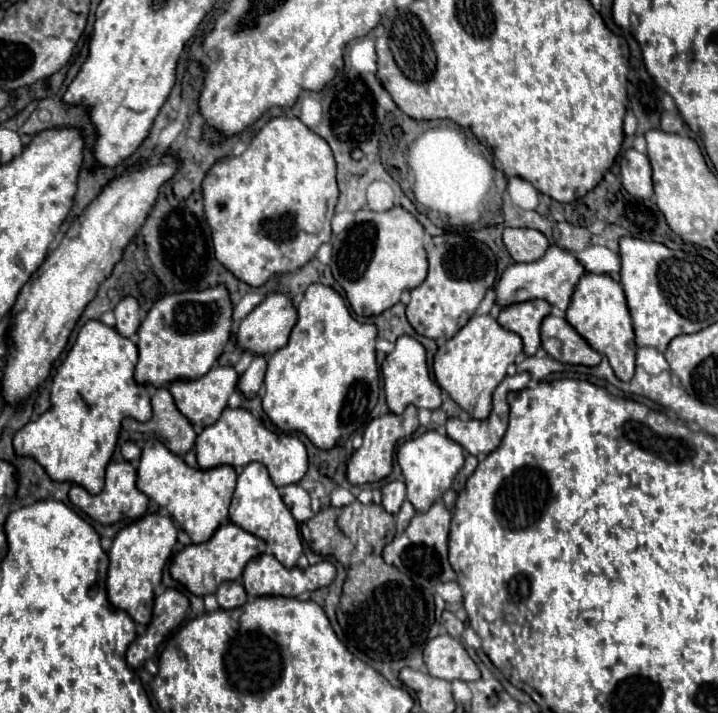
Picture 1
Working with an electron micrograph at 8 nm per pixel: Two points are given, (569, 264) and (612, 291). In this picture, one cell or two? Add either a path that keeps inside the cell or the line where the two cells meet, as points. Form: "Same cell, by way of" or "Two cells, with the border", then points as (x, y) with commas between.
Two cells, with the border (564, 315), (566, 310), (568, 310), (568, 306), (570, 306), (570, 302), (572, 302), (572, 294), (574, 294), (580, 278), (587, 274), (587, 272)

